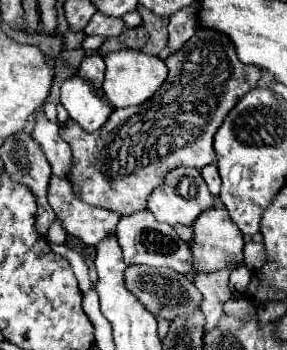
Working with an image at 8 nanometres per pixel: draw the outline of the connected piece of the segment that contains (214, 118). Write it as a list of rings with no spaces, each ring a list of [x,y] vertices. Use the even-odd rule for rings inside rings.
[[[197,26],[195,34],[183,44],[181,50],[169,54],[165,60],[169,76],[163,86],[143,104],[113,110],[109,120],[95,132],[83,132],[75,120],[67,120],[67,126],[59,126],[61,138],[71,146],[73,166],[71,166],[71,184],[75,186],[77,198],[89,206],[101,206],[115,210],[123,216],[147,208],[147,196],[165,182],[165,174],[179,166],[205,168],[217,160],[213,150],[213,138],[219,130],[219,124],[225,120],[229,110],[253,88],[263,74],[259,66],[249,66],[239,62],[235,44],[227,34],[219,30]]]

